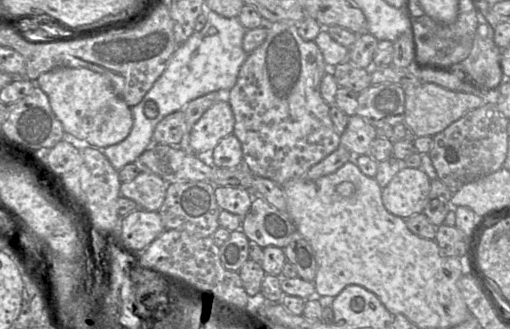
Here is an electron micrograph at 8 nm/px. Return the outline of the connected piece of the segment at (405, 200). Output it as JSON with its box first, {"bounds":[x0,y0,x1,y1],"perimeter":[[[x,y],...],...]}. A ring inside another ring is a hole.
{"bounds":[382,168,431,219],"perimeter":[[[404,168],[382,189],[382,202],[393,215],[407,219],[422,213],[430,192],[431,180],[420,168]]]}

